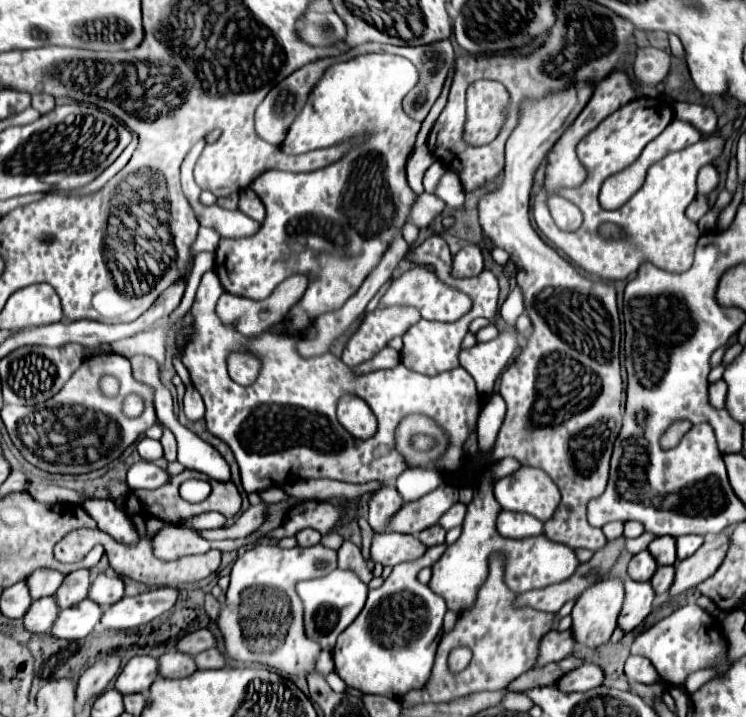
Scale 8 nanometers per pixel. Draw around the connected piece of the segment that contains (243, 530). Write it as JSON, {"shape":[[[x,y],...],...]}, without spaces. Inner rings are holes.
{"shape":[[[265,504],[259,506],[249,506],[249,510],[245,510],[237,522],[233,526],[223,526],[217,530],[201,530],[199,536],[205,540],[223,540],[223,538],[245,538],[247,534],[255,532],[263,520],[265,520]]]}

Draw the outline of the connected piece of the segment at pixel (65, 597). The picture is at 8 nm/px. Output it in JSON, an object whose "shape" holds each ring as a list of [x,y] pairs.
{"shape":[[[75,570],[65,576],[63,584],[55,592],[55,600],[59,608],[69,608],[71,604],[77,604],[79,600],[87,598],[87,588],[91,586],[89,570]]]}

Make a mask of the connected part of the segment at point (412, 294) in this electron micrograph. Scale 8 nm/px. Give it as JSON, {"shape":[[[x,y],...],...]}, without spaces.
{"shape":[[[417,266],[409,272],[405,272],[403,276],[395,278],[391,288],[385,292],[385,296],[379,302],[379,308],[387,308],[387,306],[415,306],[421,310],[421,316],[427,320],[441,320],[441,322],[455,322],[459,320],[465,312],[469,312],[471,308],[471,298],[465,294],[459,294],[457,290],[443,286],[441,280],[437,280],[437,276],[423,266]]]}

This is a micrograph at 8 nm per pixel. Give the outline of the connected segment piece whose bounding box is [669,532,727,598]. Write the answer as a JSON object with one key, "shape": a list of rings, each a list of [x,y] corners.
{"shape":[[[721,532],[717,536],[707,536],[705,544],[699,548],[699,552],[695,552],[687,560],[679,560],[675,564],[675,580],[669,588],[669,596],[673,598],[677,594],[683,594],[689,588],[695,588],[699,582],[707,580],[711,574],[715,574],[715,570],[723,562],[725,554],[727,554],[725,532]]]}

